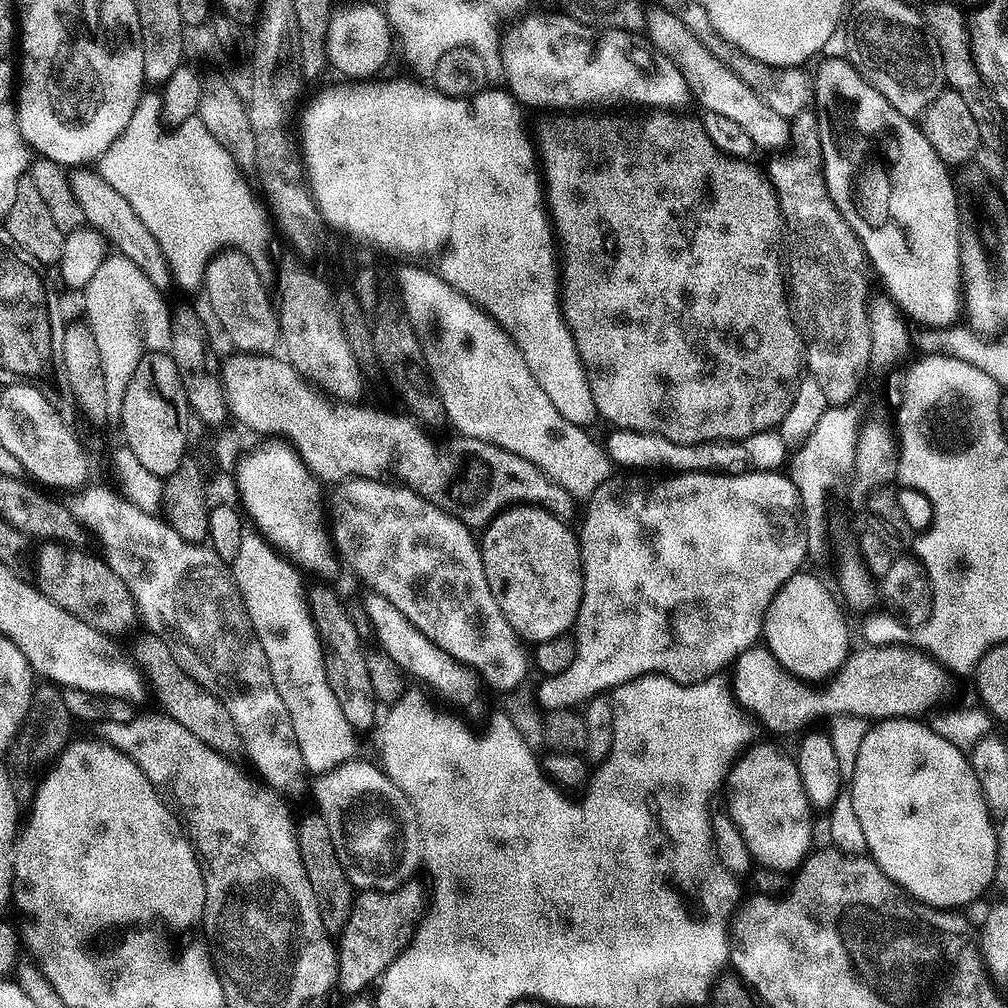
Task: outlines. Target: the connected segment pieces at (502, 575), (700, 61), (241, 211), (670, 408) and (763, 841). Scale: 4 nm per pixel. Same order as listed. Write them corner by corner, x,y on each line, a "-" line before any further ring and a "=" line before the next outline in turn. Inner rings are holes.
521,504
498,513
479,537
486,582
490,582
490,590
506,622
510,622
510,626
525,641
541,644
550,638
565,635
575,625
584,593
584,567
580,561
580,541
577,533
573,529
571,532
568,527
565,521
554,518
554,514
544,508
=
663,6
657,8
649,7
644,13
643,31
648,32
646,36
647,43
651,44
656,51
660,52
686,78
686,86
693,101
697,100
701,104
704,112
713,112
714,114
723,114
725,118
732,119
746,134
750,134
753,145
760,148
784,148
789,147
792,138
792,125
789,117
777,114
734,74
734,70
728,68
723,59
720,60
676,17
675,11
669,10
=
141,95
134,115
126,122
126,130
118,134
118,138
98,161
98,171
118,194
126,198
133,207
134,214
142,218
146,230
150,230
161,247
162,254
168,263
175,287
185,288
192,292
203,289
204,271
208,261
217,253
235,250
246,254
250,262
262,274
268,274
272,268
272,260
268,257
268,243
274,237
274,228
270,223
270,213
262,203
261,197
248,185
246,177
240,173
237,157
231,156
224,147
202,126
200,117
195,115
186,122
175,125
169,136
160,136
162,117
160,115
159,95
=
580,110
575,114
548,114
545,120
536,124
536,138
534,137
534,152
538,157
539,167
542,169
542,193
543,202
546,205
547,218
550,221
551,231
554,233
555,243
558,245
558,289
559,308
564,322
573,338
573,344
577,350
584,372
588,375
590,390
594,394
594,406
597,417
601,421
612,424
613,429
625,428
635,432
649,432
658,434
662,438
670,438
670,442
679,444
701,444
707,440
726,440
735,442
745,440
756,432
769,433
779,429
780,423
786,418
787,411
791,408
791,402
796,394
797,385
806,372
806,353
804,341
800,332
792,321
792,312
788,308
786,295
786,276
782,271
782,237
785,235
784,218
780,214
780,200
776,197
776,191
768,173
748,158
727,156
706,134
703,123
692,116
680,116
676,110
648,110
645,116
591,116
591,111
=
753,743
741,752
729,770
727,792
726,811
738,830
742,830
742,838
746,838
753,861
759,867
772,868
777,874
795,873
808,859
813,847
814,815
795,759
772,744

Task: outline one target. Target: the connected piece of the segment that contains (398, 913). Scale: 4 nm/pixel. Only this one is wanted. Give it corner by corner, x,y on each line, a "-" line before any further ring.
410,878
405,884
399,884
390,892
374,892
364,890
352,901
350,918
346,922
344,931
338,937
338,959
336,974
338,977
339,991
350,992
346,994
360,994
363,988
368,988
377,983
384,975
386,969
398,958
400,951
412,940
416,927
426,911
426,888
419,884
419,879

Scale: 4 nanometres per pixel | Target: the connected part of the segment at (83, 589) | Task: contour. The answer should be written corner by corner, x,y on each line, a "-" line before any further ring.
44,542
39,547
34,583
42,595
50,598
50,602
62,606
62,610
74,614
74,618
82,618
86,626
94,626
94,630
113,638
120,638
123,632
130,631
138,624
136,604
126,582
110,570
103,558
99,555
87,556
79,552
79,547
64,542

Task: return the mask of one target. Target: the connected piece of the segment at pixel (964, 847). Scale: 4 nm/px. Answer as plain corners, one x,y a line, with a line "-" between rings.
912,718
907,722
884,722
879,725
880,736
870,734
862,738
862,747
858,750
858,762
856,763
857,773
880,772
881,780
877,784
856,784
851,785
850,791
853,796
855,813
858,814
859,825
866,838
867,855
897,886
904,889
909,896
929,904
932,908
943,908
945,910
964,910
968,904
981,899
987,888
991,889
994,884
994,870
996,869
996,830
994,817
988,812
986,798
982,798
982,786
978,786
978,778
974,778
974,770
969,757
958,746
950,746
946,738
933,730
927,723

